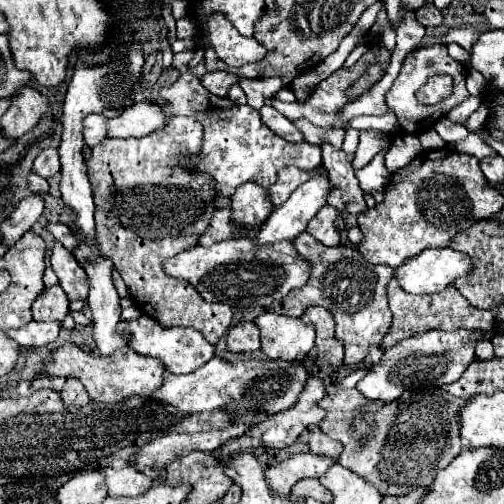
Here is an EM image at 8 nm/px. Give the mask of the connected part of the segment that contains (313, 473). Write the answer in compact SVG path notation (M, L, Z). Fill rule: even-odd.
M300 453L294 455L286 461L282 461L276 467L266 469L266 483L272 491L274 497L286 497L292 489L292 485L296 485L298 481L306 479L306 477L314 477L318 479L320 475L326 473L326 469L336 463L332 459L326 457L316 457L314 453Z

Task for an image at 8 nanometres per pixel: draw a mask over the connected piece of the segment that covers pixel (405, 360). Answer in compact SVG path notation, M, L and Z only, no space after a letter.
M428 331L408 339L398 341L394 347L384 351L380 363L372 365L364 379L358 381L356 389L366 399L394 401L402 395L402 389L422 389L422 387L442 387L460 379L464 369L474 359L474 343L478 337L490 339L488 333L478 331Z

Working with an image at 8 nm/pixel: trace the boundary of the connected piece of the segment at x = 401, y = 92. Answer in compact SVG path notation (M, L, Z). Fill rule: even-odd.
M444 45L420 47L420 49L412 51L412 53L406 57L406 61L404 61L404 65L402 65L402 69L400 69L400 75L396 77L392 89L390 89L388 95L386 95L386 101L388 101L390 109L396 113L398 121L400 121L400 127L402 127L406 133L420 133L420 131L428 129L432 123L436 123L440 117L444 117L444 115L446 115L452 107L456 107L460 101L464 101L464 99L470 97L470 93L466 91L466 85L464 85L464 83L466 83L466 67L464 67L462 63L454 61L454 59L448 55L448 49L446 49ZM438 73L448 73L448 75L452 75L454 81L452 95L439 103L430 105L430 107L418 103L416 91L418 91L432 75L438 75Z

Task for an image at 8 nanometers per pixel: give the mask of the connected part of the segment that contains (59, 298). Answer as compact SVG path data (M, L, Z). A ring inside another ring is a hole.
M60 285L44 289L32 303L32 317L36 321L62 323L66 315L68 315L68 299L64 297Z

